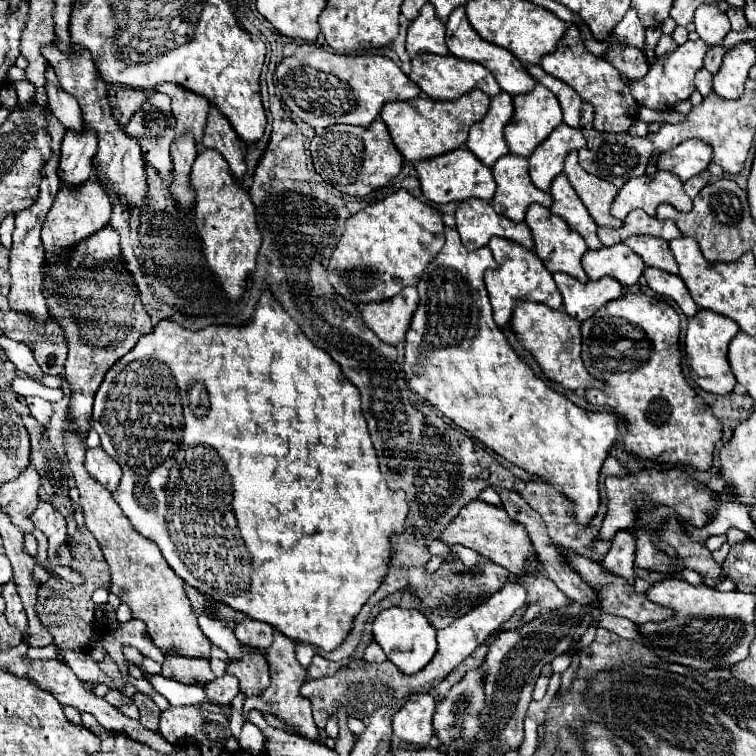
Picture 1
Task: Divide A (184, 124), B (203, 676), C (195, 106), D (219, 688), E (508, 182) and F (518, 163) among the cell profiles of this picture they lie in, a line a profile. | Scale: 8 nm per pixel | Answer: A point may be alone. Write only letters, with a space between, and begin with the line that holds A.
A C
B
D
E F

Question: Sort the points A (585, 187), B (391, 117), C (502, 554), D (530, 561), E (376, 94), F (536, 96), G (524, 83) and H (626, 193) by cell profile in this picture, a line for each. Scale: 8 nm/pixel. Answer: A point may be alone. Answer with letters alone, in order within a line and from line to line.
A
B
C D
E
F
G
H

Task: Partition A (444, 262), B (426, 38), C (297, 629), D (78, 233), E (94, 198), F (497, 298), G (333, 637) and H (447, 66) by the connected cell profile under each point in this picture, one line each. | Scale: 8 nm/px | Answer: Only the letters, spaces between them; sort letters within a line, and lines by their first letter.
A
B
C G
D E
F
H

